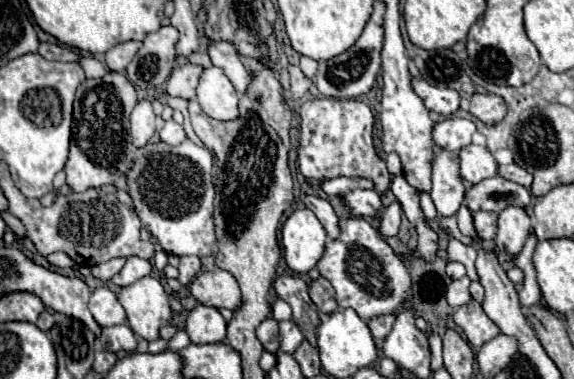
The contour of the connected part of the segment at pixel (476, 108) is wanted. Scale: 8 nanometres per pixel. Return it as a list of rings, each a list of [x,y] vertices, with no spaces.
[[[475,93],[471,97],[471,107],[469,113],[475,115],[479,121],[483,121],[485,125],[497,125],[505,115],[507,115],[507,105],[501,97],[491,95],[491,93]]]

